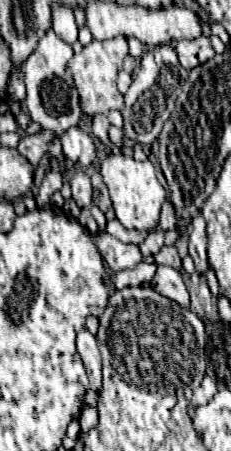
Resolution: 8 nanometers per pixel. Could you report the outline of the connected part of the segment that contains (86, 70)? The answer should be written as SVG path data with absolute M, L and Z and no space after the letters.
M113 37L105 41L93 39L89 45L83 47L81 53L73 55L73 59L67 63L67 69L71 77L75 79L75 87L81 99L81 109L83 109L83 123L89 127L93 115L101 113L107 115L111 109L123 111L123 95L117 89L117 73L123 65L123 59L127 57L127 39L125 37Z

